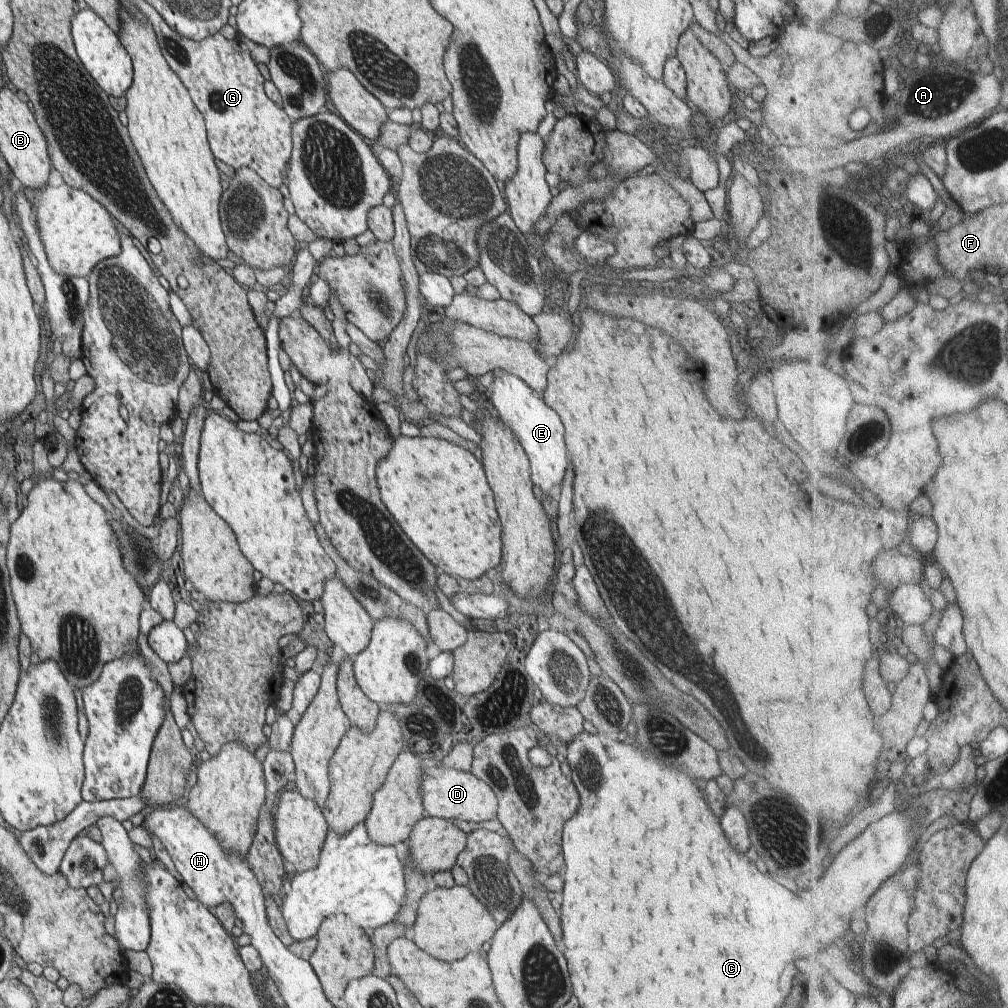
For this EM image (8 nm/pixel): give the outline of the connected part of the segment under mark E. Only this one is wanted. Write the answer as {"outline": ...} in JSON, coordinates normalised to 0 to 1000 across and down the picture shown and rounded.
{"outline":[[[492,366],[490,380],[483,388],[482,399],[489,409],[496,415],[500,422],[506,424],[508,430],[515,437],[522,452],[526,457],[527,473],[530,481],[539,488],[539,496],[548,496],[548,486],[555,482],[557,484],[560,470],[563,466],[564,453],[561,441],[561,425],[551,407],[548,407],[540,398],[538,393],[530,393],[529,387],[517,376],[509,371]]]}

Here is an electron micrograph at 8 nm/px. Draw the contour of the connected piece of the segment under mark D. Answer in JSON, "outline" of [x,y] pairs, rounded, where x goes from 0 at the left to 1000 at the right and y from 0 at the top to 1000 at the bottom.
{"outline":[[[427,754],[418,774],[421,810],[439,813],[455,812],[462,815],[480,815],[493,812],[494,791],[492,787],[467,766],[443,763]]]}

